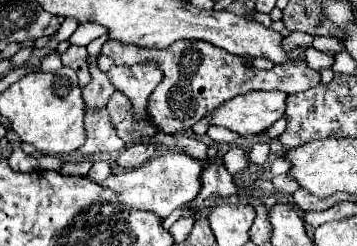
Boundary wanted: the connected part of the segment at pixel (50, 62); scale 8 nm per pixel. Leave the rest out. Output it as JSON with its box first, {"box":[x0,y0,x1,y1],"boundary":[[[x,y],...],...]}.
{"box":[40,49,62,72],"boundary":[[[54,49],[52,53],[48,53],[46,57],[40,59],[40,71],[53,72],[62,68],[62,61],[60,61],[60,53]]]}

